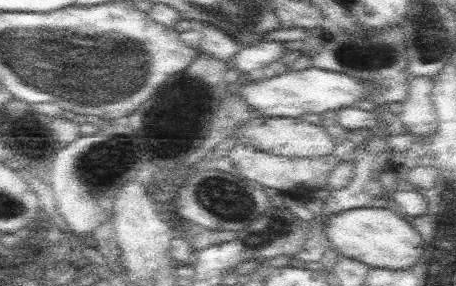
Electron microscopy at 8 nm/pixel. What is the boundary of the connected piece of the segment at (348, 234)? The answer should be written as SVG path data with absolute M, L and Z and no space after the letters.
M370 206L340 212L335 216L330 216L329 220L323 224L323 232L329 241L329 249L336 250L340 257L364 262L371 269L390 268L390 270L402 270L402 268L406 269L414 266L422 257L423 249L420 234L408 221L388 208L374 208Z

